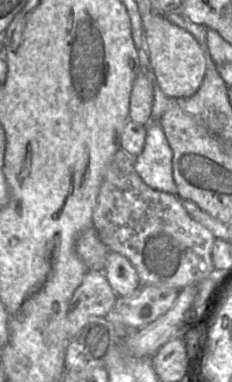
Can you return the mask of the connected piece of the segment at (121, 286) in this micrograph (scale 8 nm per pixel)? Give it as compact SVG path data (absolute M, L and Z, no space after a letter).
M109 251L104 274L118 297L133 295L141 288L137 270L119 253Z

